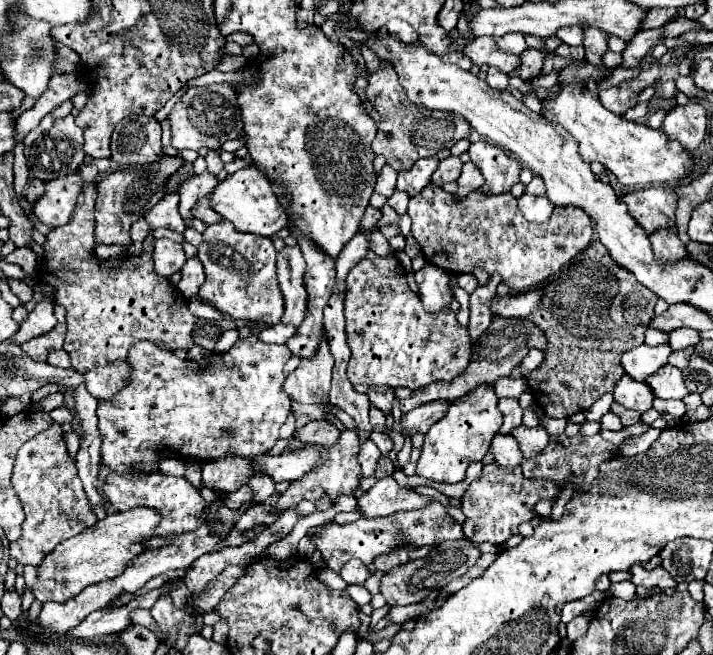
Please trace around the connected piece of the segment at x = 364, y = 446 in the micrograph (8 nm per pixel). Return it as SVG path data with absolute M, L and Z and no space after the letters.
M365 440L361 442L361 450L359 450L359 464L361 464L361 474L363 476L373 476L377 460L379 460L381 452L379 448L373 444L373 440Z

